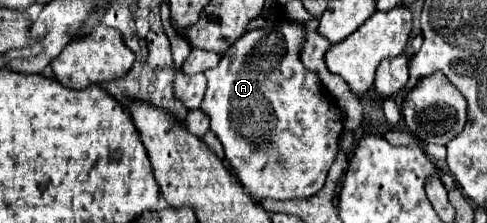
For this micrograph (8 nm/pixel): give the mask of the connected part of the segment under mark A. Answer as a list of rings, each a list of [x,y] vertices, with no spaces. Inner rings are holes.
[[[277,23],[271,29],[247,31],[221,57],[215,69],[205,71],[207,93],[201,103],[211,119],[211,131],[219,137],[225,151],[225,163],[235,171],[247,195],[259,203],[261,199],[287,201],[311,197],[323,189],[329,167],[339,151],[343,131],[343,113],[321,87],[317,73],[307,71],[299,59],[303,43],[301,27],[293,23]]]

